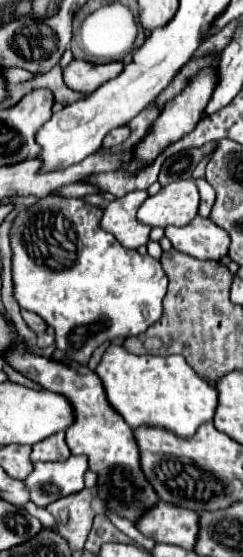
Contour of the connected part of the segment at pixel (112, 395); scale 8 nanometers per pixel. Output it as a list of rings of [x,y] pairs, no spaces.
[[[112,344],[96,368],[110,406],[132,426],[160,426],[188,438],[202,422],[214,418],[218,404],[216,388],[202,380],[182,356],[136,356],[124,346]]]

